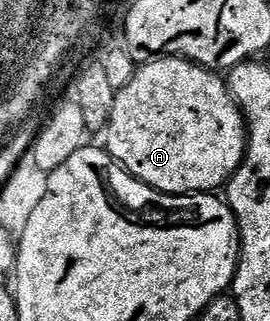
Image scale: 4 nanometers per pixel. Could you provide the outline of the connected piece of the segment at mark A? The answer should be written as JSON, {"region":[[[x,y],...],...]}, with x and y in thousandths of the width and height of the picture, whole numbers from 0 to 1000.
{"region":[[[578,178],[519,199],[493,246],[430,287],[393,427],[389,461],[452,526],[474,526],[507,561],[581,595],[689,614],[715,601],[796,601],[837,579],[915,477],[922,405],[837,249],[807,224],[726,202],[689,178]]]}

